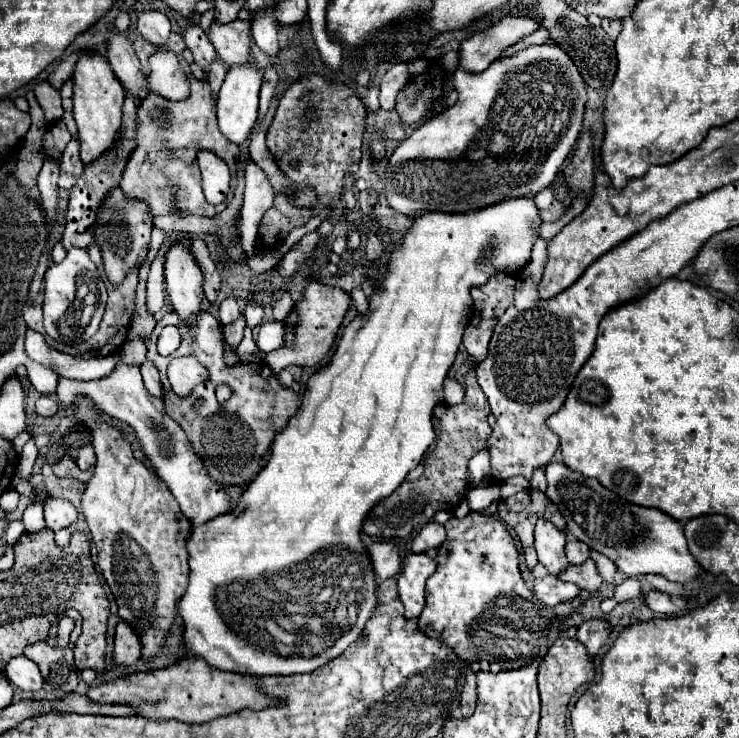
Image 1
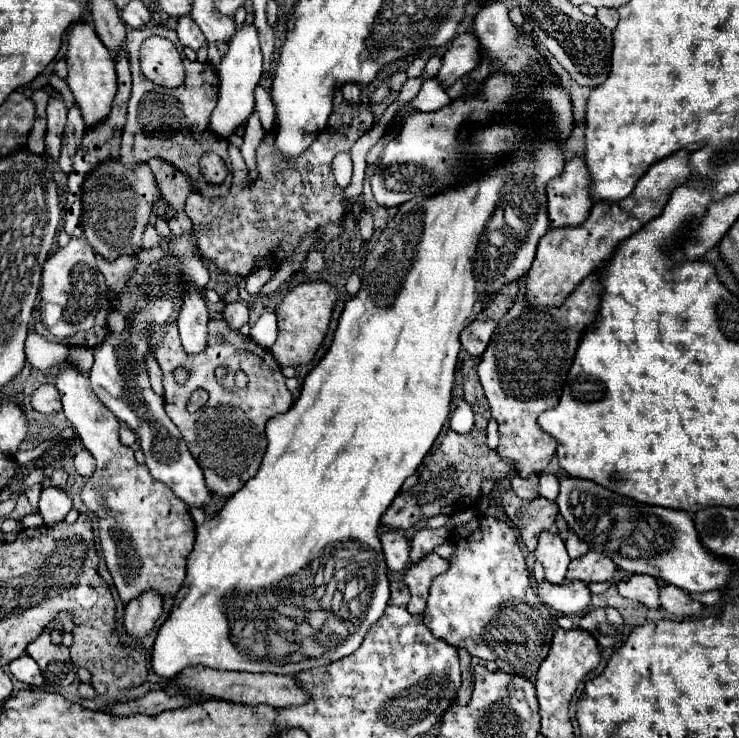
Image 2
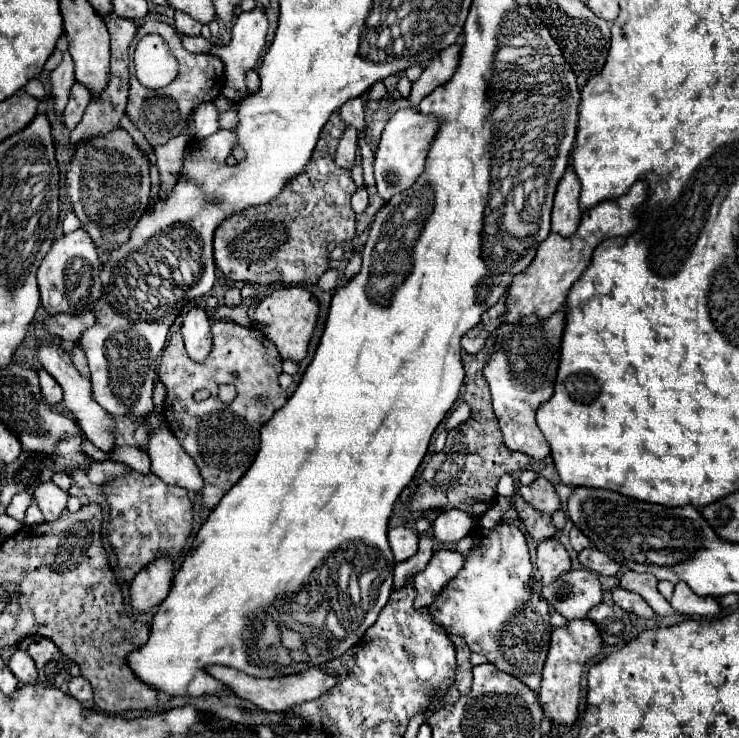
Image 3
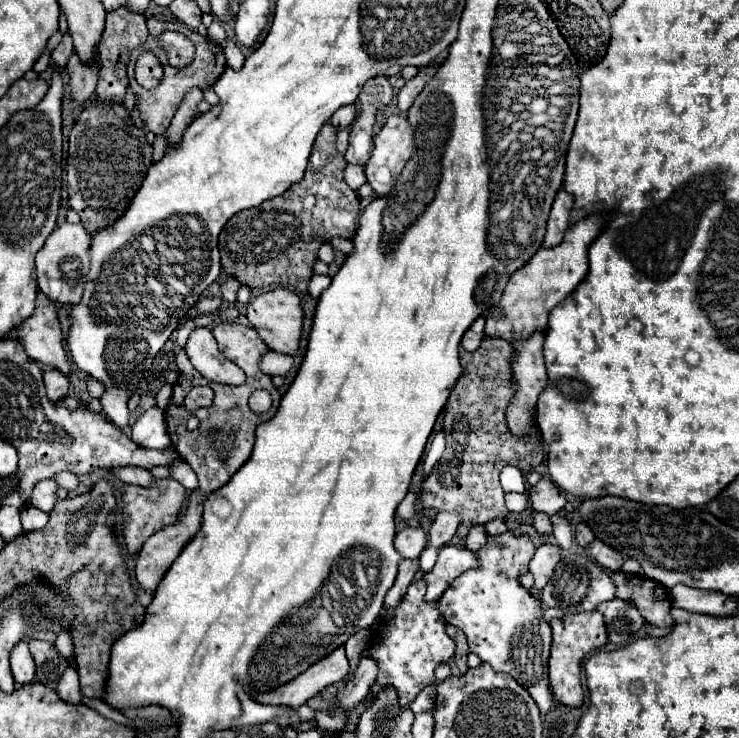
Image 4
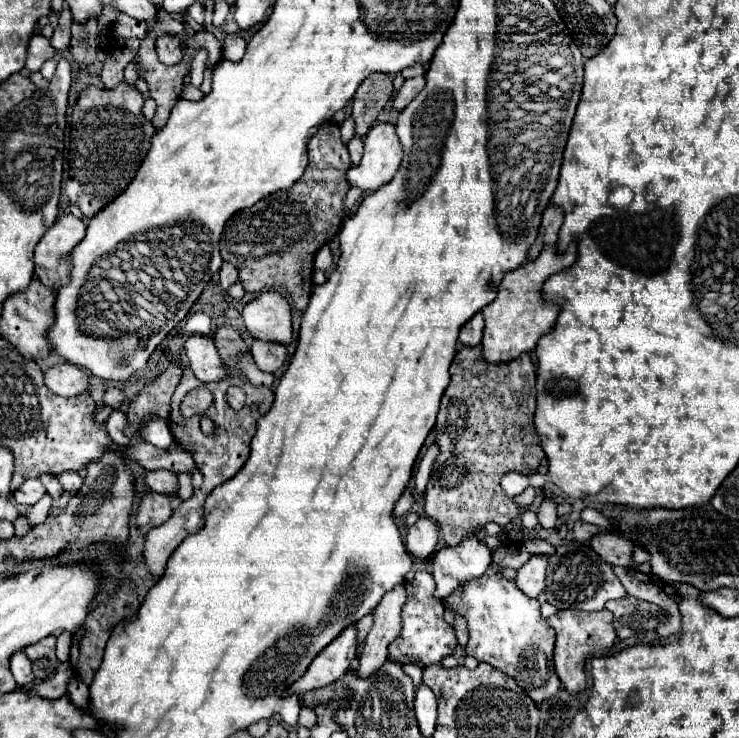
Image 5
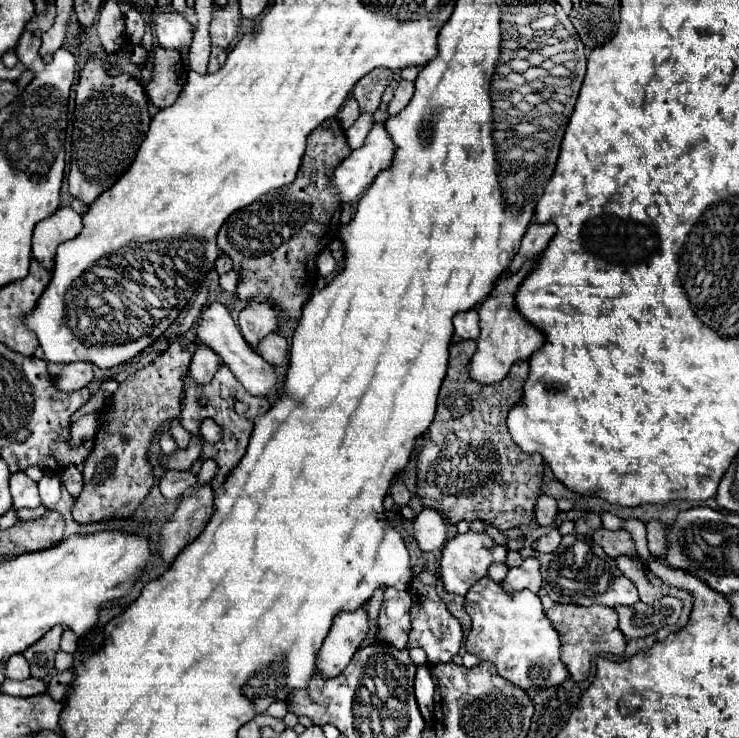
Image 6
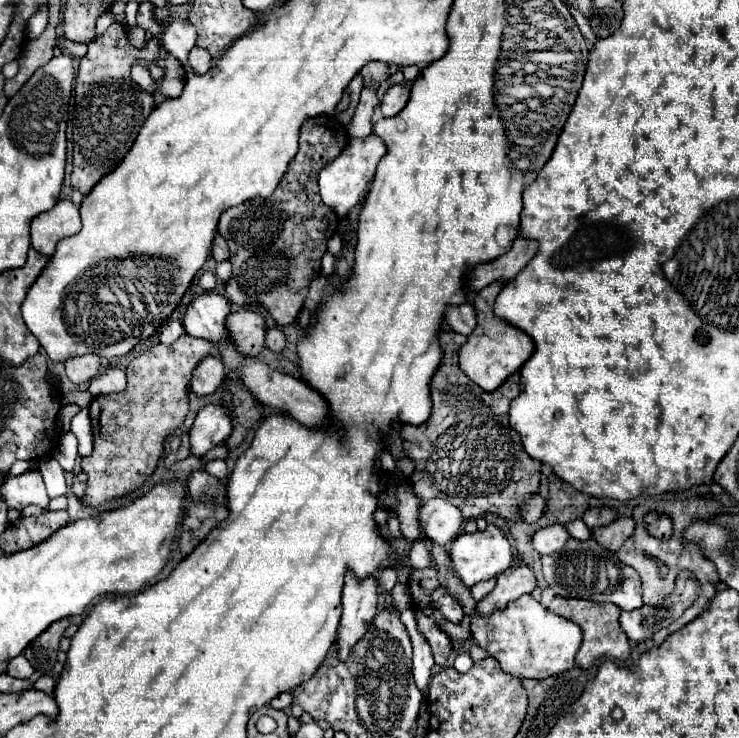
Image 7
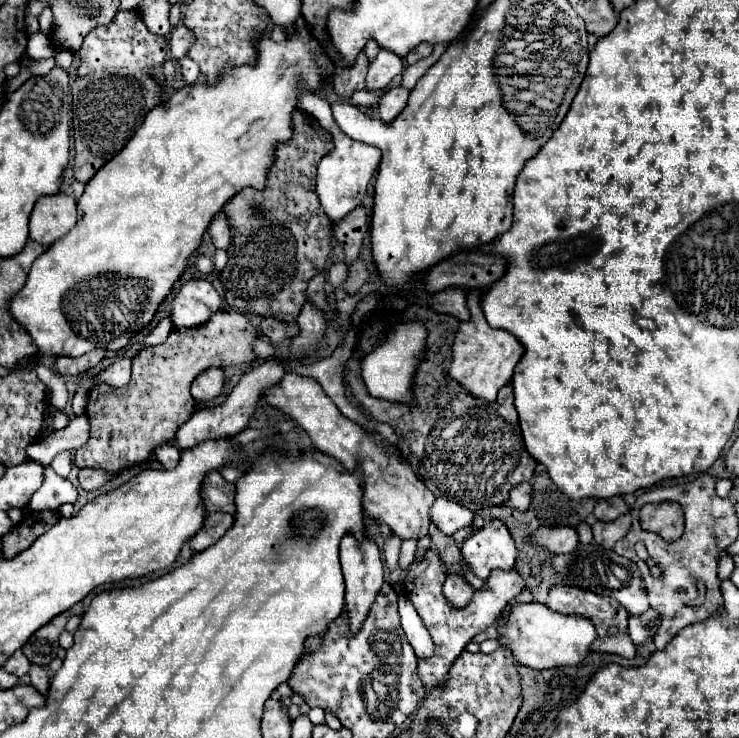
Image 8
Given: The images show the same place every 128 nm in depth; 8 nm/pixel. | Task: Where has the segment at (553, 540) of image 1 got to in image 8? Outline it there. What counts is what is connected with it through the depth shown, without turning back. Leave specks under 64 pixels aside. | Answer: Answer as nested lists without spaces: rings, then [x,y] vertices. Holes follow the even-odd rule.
[[[426,550],[422,560],[412,562],[406,568],[406,572],[408,572],[408,576],[404,580],[406,596],[414,604],[416,612],[420,614],[420,618],[422,618],[424,626],[428,628],[432,642],[434,642],[434,654],[428,660],[418,658],[418,678],[422,680],[424,686],[438,688],[438,686],[446,684],[450,666],[464,652],[466,644],[476,634],[480,634],[490,624],[494,624],[500,618],[508,600],[512,600],[514,596],[518,596],[524,590],[524,580],[522,580],[522,576],[518,576],[516,570],[508,570],[508,572],[492,570],[492,574],[484,582],[484,588],[474,592],[472,600],[464,608],[452,608],[452,604],[448,604],[448,600],[444,600],[442,586],[444,586],[444,578],[446,578],[446,568],[436,550]]]

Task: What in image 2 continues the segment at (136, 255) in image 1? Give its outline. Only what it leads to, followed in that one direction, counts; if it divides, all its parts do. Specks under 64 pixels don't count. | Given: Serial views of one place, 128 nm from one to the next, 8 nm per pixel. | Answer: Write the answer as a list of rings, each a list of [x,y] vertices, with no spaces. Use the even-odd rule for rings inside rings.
[[[120,158],[100,162],[82,184],[82,228],[94,252],[108,260],[120,254],[136,254],[142,248],[142,232],[150,220],[156,194],[158,186],[148,164],[140,164],[140,168],[128,172],[120,164]]]

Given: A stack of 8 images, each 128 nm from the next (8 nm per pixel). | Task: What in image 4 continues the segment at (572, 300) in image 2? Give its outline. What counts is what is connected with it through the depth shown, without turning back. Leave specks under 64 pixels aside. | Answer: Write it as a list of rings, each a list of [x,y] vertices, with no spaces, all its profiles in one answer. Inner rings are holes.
[[[536,332],[528,340],[512,344],[516,350],[516,358],[512,360],[512,372],[516,378],[516,396],[508,406],[508,426],[518,436],[524,436],[530,430],[528,424],[532,424],[538,394],[546,386],[546,366],[544,366],[544,356],[542,356],[542,342],[544,342],[544,332]]]

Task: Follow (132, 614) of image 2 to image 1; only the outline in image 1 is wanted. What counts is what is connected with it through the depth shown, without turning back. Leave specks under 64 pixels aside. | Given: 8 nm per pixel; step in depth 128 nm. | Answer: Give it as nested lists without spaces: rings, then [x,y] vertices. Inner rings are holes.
[[[118,622],[116,640],[114,640],[114,660],[118,664],[132,664],[142,654],[140,636],[136,636],[134,628],[128,622]]]

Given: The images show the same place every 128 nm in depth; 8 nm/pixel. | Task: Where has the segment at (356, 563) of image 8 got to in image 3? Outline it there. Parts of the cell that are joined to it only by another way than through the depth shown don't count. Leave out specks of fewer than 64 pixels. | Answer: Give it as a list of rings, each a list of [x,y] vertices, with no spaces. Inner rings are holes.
[[[210,666],[208,672],[216,680],[224,682],[226,686],[230,686],[232,692],[238,698],[244,698],[244,700],[248,700],[248,702],[252,702],[258,708],[268,710],[268,712],[286,712],[286,710],[290,710],[292,706],[296,706],[300,702],[316,700],[318,696],[322,696],[324,692],[328,692],[336,684],[336,676],[330,674],[324,666],[308,668],[306,672],[292,674],[292,676],[282,676],[282,678],[252,678],[252,676],[244,674],[244,672],[238,672],[234,668],[226,668],[226,666]]]

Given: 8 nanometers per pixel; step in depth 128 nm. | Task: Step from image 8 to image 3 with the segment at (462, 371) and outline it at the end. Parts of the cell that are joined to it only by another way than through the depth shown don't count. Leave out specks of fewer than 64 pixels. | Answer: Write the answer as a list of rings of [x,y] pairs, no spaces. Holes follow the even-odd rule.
[[[636,182],[628,194],[624,194],[616,200],[606,200],[606,202],[586,210],[582,214],[578,230],[570,238],[560,238],[558,234],[552,232],[538,246],[538,252],[536,252],[532,264],[524,272],[514,276],[514,280],[508,288],[508,296],[506,296],[506,312],[500,316],[500,322],[518,322],[520,318],[532,316],[532,314],[536,314],[540,320],[546,320],[556,310],[560,310],[570,286],[588,268],[594,248],[602,240],[608,240],[614,236],[626,236],[638,226],[636,216],[632,216],[632,214],[638,206],[642,206],[642,202],[646,200],[646,194],[648,194],[646,182]]]

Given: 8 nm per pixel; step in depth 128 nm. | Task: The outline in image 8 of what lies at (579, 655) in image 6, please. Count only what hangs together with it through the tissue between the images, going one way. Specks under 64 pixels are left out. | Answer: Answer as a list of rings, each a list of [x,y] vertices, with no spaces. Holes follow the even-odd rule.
[[[556,584],[548,592],[548,608],[554,610],[554,612],[560,612],[560,614],[588,616],[594,622],[594,628],[598,632],[598,638],[592,644],[592,650],[596,650],[596,652],[612,652],[612,654],[620,654],[624,658],[634,658],[636,646],[628,636],[628,612],[618,600],[612,600],[608,596],[598,596],[594,592],[588,592],[586,588]]]

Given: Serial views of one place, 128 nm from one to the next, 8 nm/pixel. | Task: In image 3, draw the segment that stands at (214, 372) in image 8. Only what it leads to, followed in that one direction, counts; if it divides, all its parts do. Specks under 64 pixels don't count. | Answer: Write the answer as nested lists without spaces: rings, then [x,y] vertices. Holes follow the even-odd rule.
[[[192,308],[182,322],[182,336],[186,352],[192,360],[204,362],[212,350],[212,332],[208,314],[200,308]]]

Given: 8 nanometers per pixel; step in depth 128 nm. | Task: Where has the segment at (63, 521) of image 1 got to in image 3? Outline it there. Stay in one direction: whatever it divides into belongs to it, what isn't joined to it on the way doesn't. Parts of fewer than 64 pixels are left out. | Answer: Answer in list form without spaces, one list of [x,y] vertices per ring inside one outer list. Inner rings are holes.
[[[44,482],[38,484],[36,494],[34,494],[38,508],[42,510],[46,522],[52,522],[60,516],[60,512],[66,508],[66,500],[68,500],[68,492],[60,490],[54,482]]]

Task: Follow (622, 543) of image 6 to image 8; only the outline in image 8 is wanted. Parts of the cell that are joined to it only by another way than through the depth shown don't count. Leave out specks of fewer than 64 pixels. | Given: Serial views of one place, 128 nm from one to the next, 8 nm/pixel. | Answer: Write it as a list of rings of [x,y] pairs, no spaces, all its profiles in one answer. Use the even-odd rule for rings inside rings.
[[[626,512],[620,518],[612,520],[612,522],[600,522],[596,520],[592,530],[594,530],[594,540],[596,544],[600,544],[602,548],[612,548],[620,538],[624,538],[628,534],[632,516]]]

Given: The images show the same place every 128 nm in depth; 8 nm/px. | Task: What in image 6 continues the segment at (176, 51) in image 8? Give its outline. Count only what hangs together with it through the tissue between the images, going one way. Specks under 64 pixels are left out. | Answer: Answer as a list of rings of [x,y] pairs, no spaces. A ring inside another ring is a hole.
[[[180,12],[154,14],[152,20],[156,24],[156,38],[162,48],[178,50],[182,56],[188,54],[194,38],[194,28]]]

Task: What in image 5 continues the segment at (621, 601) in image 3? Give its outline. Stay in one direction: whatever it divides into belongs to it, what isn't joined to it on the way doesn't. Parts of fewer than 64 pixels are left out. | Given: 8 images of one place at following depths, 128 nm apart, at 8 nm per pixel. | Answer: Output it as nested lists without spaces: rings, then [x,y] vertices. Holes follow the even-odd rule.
[[[614,568],[614,574],[624,584],[628,596],[636,596],[640,600],[658,604],[660,608],[664,608],[670,614],[670,620],[656,628],[660,638],[666,638],[680,630],[680,618],[682,618],[678,610],[680,596],[676,592],[670,592],[670,586],[664,584],[664,580],[652,574],[642,574],[632,568]]]

